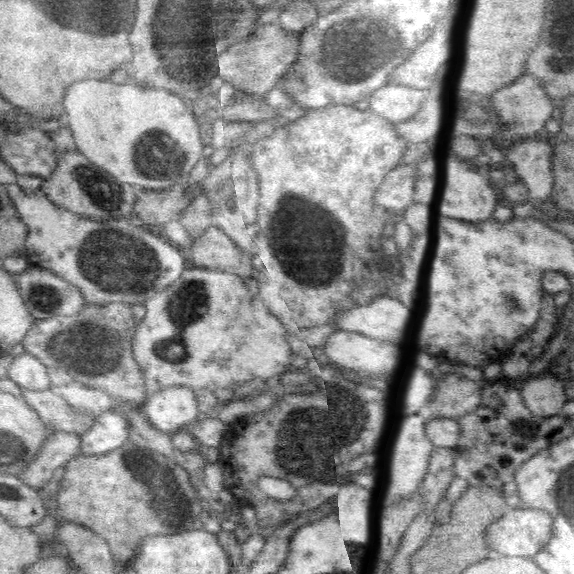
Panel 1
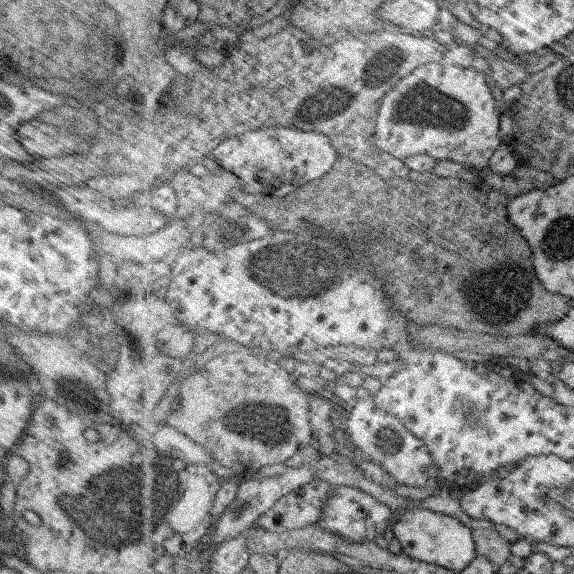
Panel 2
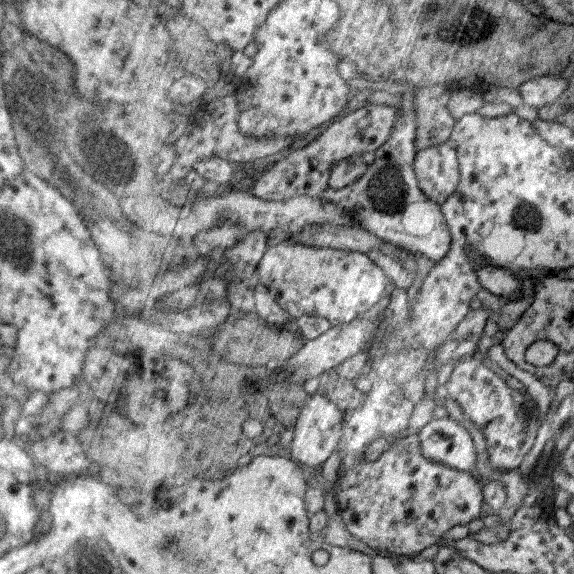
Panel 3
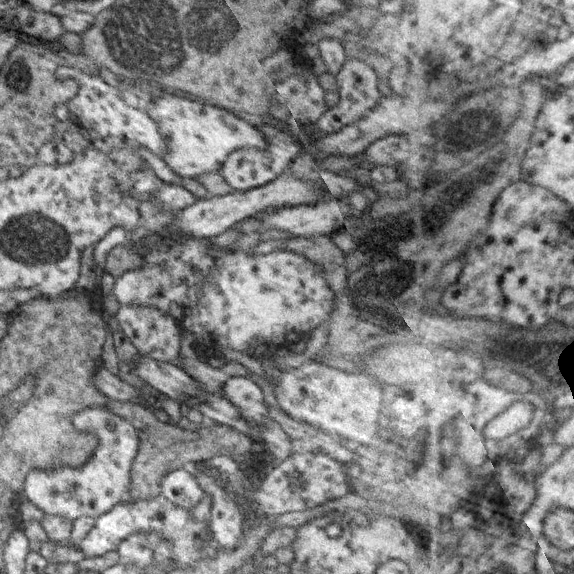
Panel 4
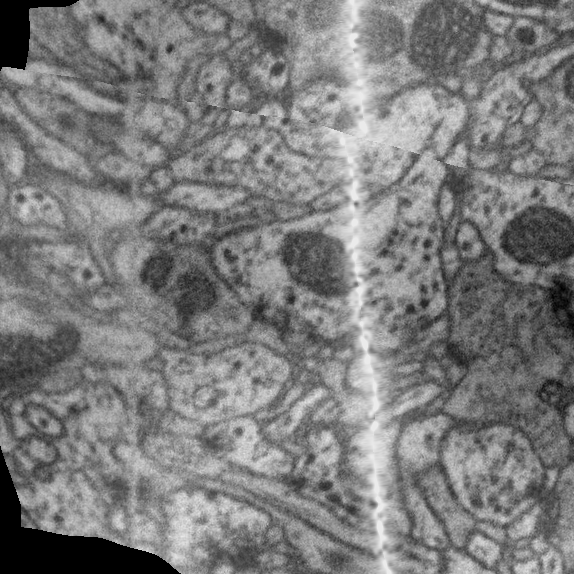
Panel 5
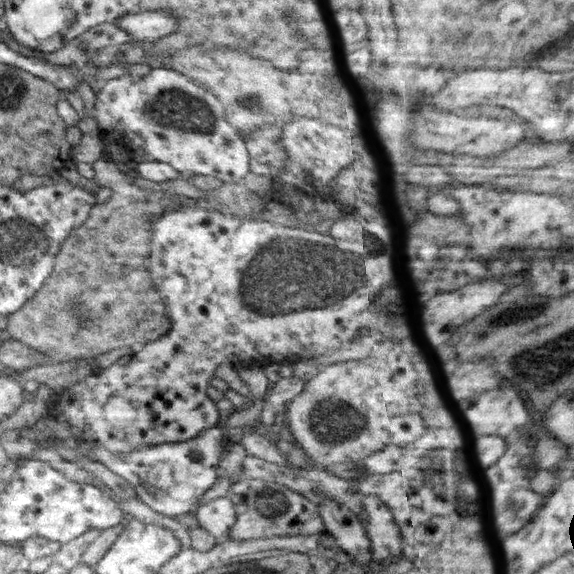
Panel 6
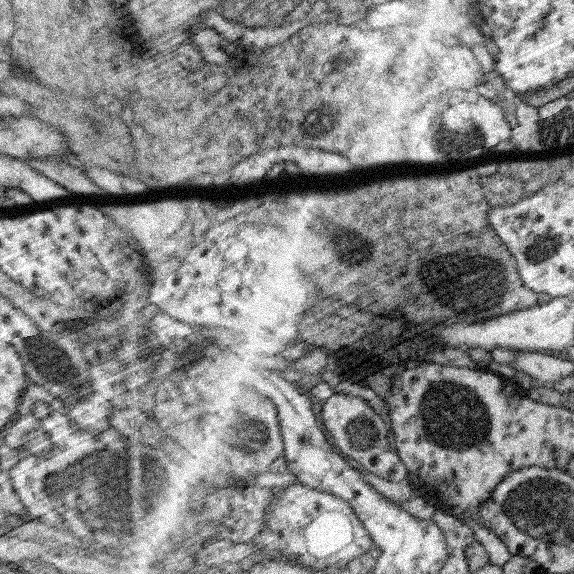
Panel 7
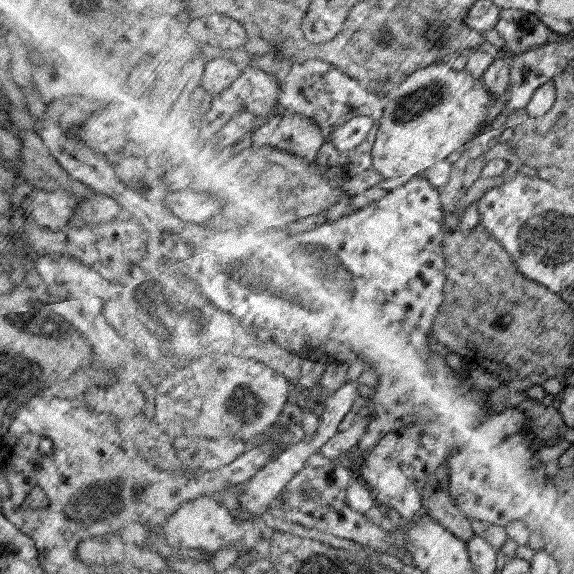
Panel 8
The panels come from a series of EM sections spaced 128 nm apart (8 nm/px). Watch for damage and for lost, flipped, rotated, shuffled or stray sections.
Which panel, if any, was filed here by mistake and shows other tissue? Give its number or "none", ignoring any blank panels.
1

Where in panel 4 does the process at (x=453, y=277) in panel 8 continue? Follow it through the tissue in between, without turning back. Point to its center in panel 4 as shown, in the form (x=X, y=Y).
(x=60, y=340)

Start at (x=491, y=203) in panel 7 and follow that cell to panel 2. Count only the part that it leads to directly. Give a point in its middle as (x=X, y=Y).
(x=523, y=179)

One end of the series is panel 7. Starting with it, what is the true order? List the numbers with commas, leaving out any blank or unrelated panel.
7, 2, 6, 8, 5, 4, 3

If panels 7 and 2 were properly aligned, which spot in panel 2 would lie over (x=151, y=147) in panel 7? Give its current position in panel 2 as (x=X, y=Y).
(x=130, y=139)

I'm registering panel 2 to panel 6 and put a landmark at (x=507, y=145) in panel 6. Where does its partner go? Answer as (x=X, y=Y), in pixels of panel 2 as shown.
(x=46, y=153)

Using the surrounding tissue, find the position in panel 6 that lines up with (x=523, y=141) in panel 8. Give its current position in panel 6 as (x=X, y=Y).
(x=52, y=142)

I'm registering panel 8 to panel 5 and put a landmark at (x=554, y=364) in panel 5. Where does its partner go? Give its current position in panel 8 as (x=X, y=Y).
(x=558, y=365)

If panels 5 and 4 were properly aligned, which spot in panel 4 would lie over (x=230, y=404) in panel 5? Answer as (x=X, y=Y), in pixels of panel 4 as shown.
(x=337, y=431)

